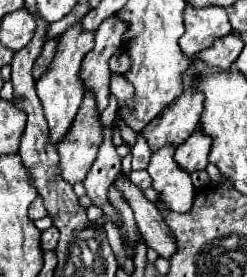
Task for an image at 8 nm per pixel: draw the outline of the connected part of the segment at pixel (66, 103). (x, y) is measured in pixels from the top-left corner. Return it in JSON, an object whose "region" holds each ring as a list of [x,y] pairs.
{"region":[[[81,20],[75,22],[73,26],[69,26],[59,38],[57,38],[57,52],[55,52],[55,58],[51,62],[51,66],[47,68],[47,72],[39,78],[37,82],[37,96],[43,104],[43,112],[45,112],[45,118],[49,122],[49,140],[53,144],[57,144],[69,130],[69,124],[73,122],[79,106],[81,106],[81,100],[83,100],[83,86],[81,86],[81,80],[79,80],[79,70],[81,70],[81,62],[85,58],[85,54],[93,48],[93,32],[85,32],[81,28]]]}

